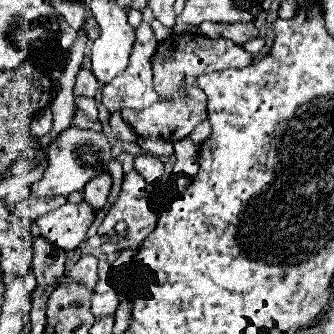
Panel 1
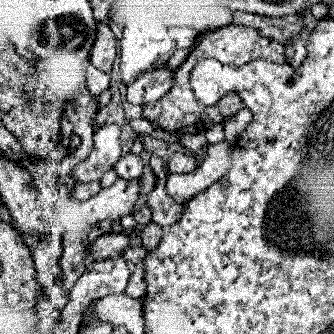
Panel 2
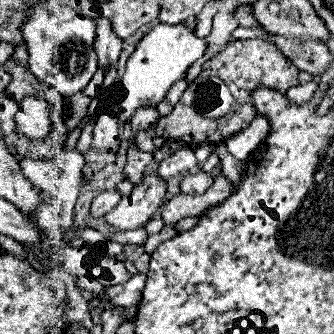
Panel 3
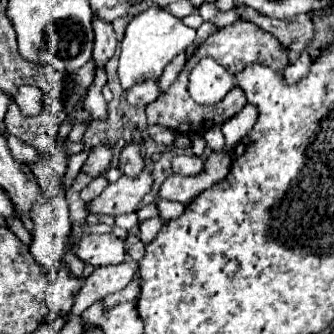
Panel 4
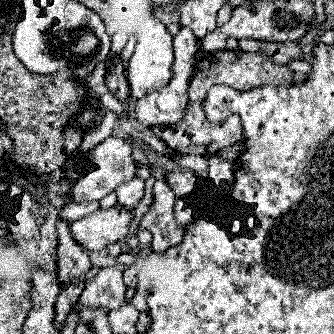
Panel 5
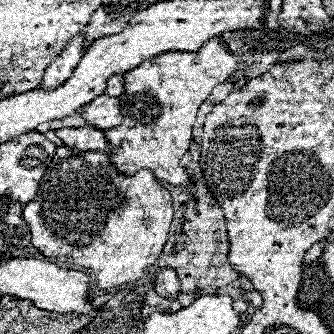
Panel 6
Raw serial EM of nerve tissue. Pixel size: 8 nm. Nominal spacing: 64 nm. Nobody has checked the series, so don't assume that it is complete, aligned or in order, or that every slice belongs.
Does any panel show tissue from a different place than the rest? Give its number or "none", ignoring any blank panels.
6

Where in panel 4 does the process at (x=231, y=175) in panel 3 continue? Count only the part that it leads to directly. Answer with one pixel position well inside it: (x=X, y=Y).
(x=215, y=139)

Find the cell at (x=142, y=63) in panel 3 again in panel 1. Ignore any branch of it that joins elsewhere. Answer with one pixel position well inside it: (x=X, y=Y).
(x=111, y=52)

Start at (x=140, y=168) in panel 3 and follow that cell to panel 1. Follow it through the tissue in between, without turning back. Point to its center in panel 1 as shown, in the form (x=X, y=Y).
(x=96, y=193)

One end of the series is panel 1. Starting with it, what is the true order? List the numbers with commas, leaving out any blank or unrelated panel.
1, 5, 2, 4, 3

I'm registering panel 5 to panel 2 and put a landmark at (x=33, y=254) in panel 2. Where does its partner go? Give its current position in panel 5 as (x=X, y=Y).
(x=33, y=268)

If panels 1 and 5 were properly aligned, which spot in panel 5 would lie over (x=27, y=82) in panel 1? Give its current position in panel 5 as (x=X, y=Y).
(x=62, y=89)

